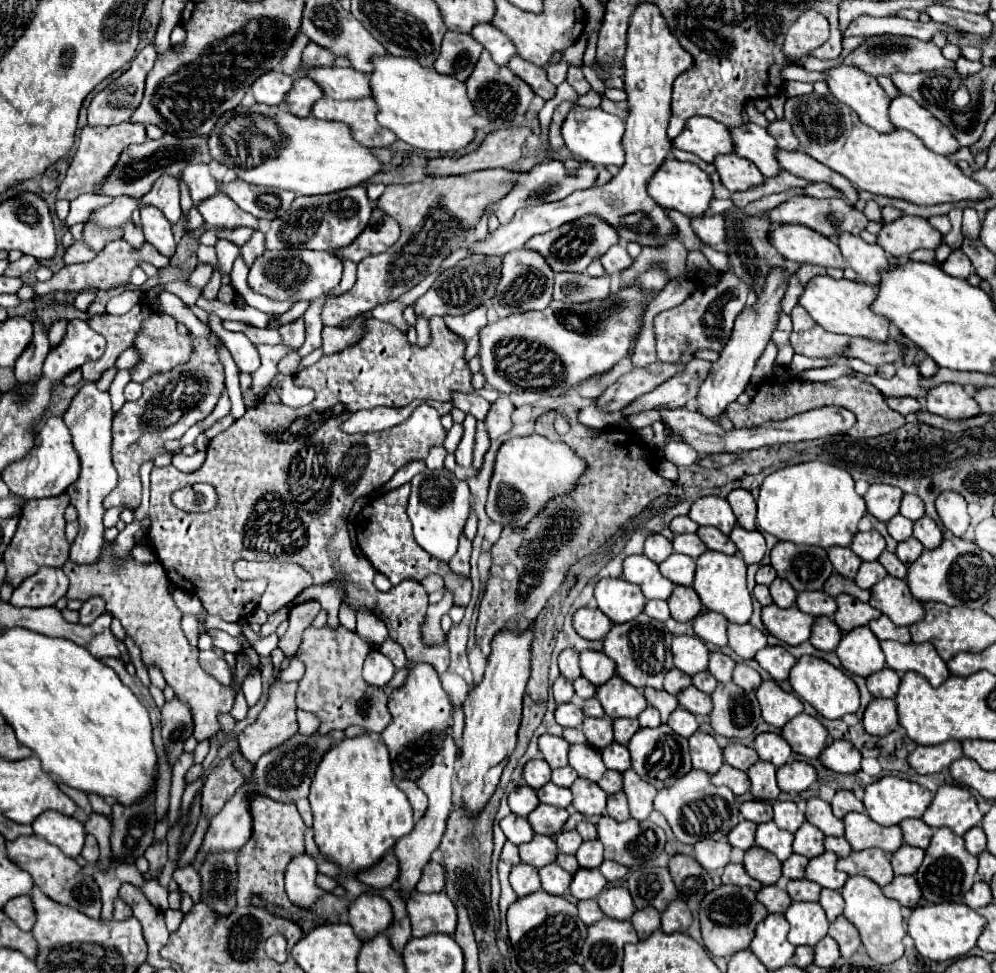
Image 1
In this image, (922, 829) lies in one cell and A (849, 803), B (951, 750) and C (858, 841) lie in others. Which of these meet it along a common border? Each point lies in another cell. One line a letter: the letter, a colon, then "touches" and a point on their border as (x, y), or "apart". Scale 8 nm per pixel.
A: apart
B: apart
C: touches (902, 833)

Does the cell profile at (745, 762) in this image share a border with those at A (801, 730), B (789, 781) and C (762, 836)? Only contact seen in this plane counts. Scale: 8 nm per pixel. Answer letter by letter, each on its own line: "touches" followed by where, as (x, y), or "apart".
A: apart
B: apart
C: apart

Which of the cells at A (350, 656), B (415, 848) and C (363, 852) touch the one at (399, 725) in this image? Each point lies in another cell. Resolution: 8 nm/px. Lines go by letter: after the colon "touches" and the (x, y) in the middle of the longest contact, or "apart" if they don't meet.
A: touches (389, 713)
B: touches (433, 758)
C: touches (389, 757)

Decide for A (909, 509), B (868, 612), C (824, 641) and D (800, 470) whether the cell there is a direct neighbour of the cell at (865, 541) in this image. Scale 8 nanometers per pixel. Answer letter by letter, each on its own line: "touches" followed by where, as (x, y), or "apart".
A: apart
B: apart
C: apart
D: touches (853, 538)

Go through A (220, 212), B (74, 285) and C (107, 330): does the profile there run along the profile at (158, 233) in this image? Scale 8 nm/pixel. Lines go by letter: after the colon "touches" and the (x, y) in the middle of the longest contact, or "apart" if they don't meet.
A: apart
B: touches (157, 249)
C: apart

